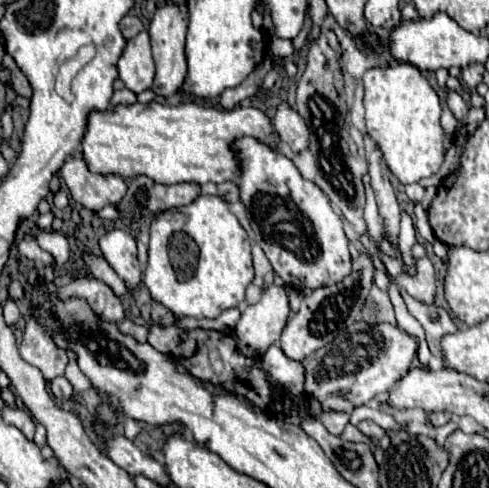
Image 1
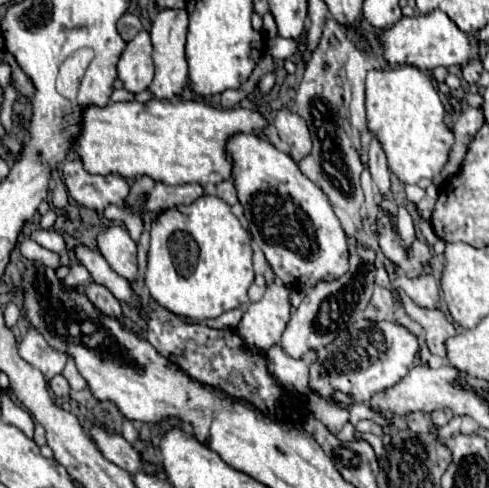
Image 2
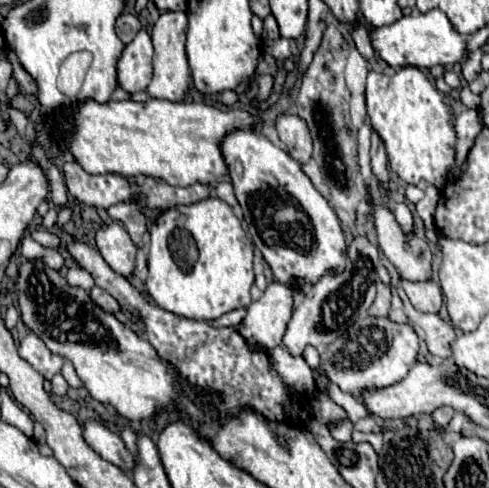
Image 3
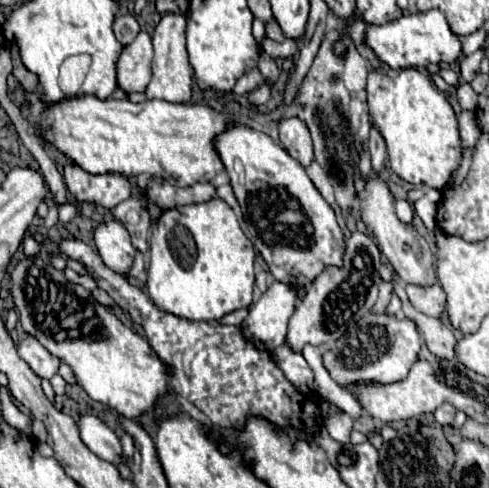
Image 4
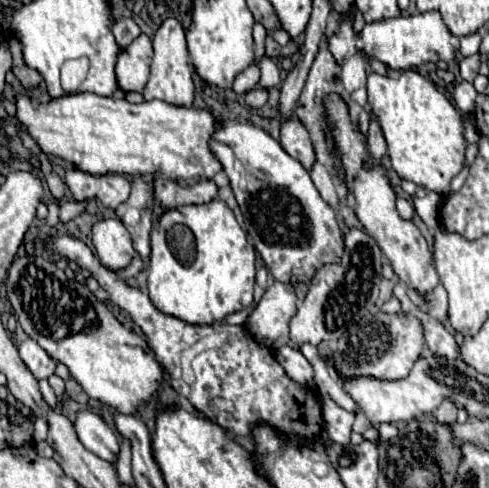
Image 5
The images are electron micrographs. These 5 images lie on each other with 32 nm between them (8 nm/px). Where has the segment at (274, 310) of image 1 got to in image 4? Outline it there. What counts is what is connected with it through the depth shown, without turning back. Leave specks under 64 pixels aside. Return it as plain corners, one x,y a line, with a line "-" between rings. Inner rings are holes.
272,282
258,302
250,306
250,314
242,324
244,336
258,348
274,350
284,346
288,320
296,308
296,292
292,286

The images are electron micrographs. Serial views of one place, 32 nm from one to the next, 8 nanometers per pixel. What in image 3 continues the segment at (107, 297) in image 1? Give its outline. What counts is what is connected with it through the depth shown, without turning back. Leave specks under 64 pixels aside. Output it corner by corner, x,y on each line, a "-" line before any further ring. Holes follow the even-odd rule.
98,286
92,288
90,296
92,296
92,300
94,300
98,306
102,306
106,312
116,312
116,310
120,310
118,302
116,302
106,290
102,290
102,288
98,288

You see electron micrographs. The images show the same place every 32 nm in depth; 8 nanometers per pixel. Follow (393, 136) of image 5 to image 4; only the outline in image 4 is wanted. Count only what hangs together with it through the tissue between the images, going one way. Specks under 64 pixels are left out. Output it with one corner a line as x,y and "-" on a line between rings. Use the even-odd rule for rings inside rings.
414,68
402,70
396,78
370,72
366,92
370,116
388,146
390,168
406,182
426,184
438,192
448,190
450,178
462,162
462,142
458,116
446,96

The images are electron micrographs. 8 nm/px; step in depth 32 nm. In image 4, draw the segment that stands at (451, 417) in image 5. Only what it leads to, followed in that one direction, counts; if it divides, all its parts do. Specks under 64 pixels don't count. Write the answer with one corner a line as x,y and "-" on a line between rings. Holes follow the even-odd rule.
442,404
436,412
434,412
434,418
438,424
442,426
450,426
454,422
454,416
456,416
456,408
452,408
452,404

